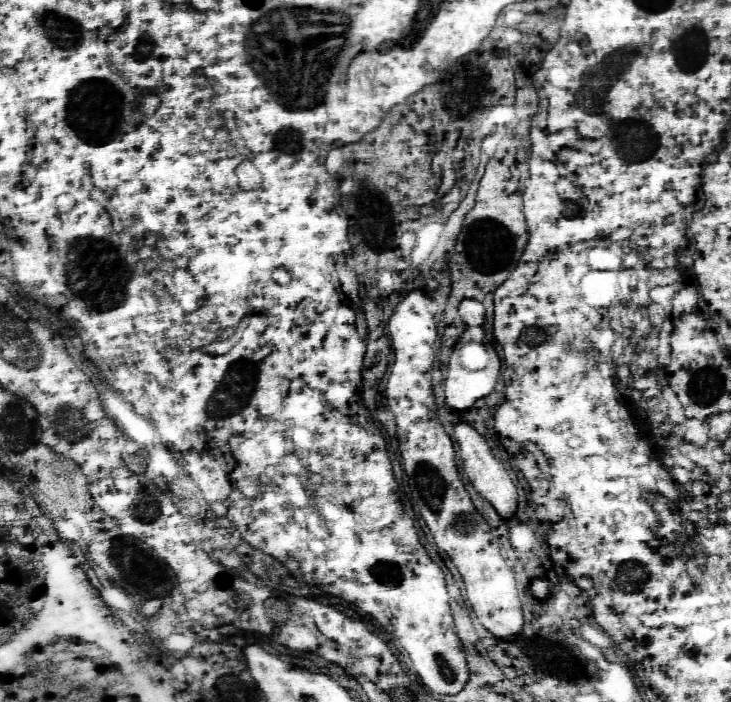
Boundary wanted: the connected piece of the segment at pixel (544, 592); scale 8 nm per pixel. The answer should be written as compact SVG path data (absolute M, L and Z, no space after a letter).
M534 578L532 580L532 586L530 586L532 594L538 598L538 600L544 600L550 596L550 590L552 590L552 584L548 580L542 580L542 578Z

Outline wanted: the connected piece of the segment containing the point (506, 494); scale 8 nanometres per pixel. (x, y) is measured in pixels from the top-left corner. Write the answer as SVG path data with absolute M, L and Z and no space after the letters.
M458 422L454 426L454 434L452 439L458 446L458 454L464 462L464 472L466 476L470 478L472 486L478 490L478 494L482 498L486 498L494 508L496 512L502 516L502 518L510 518L514 512L516 512L516 486L512 484L508 472L504 470L504 466L494 458L494 454L490 452L490 446L486 444L486 440L478 434L478 430L474 426L470 426L468 422Z

